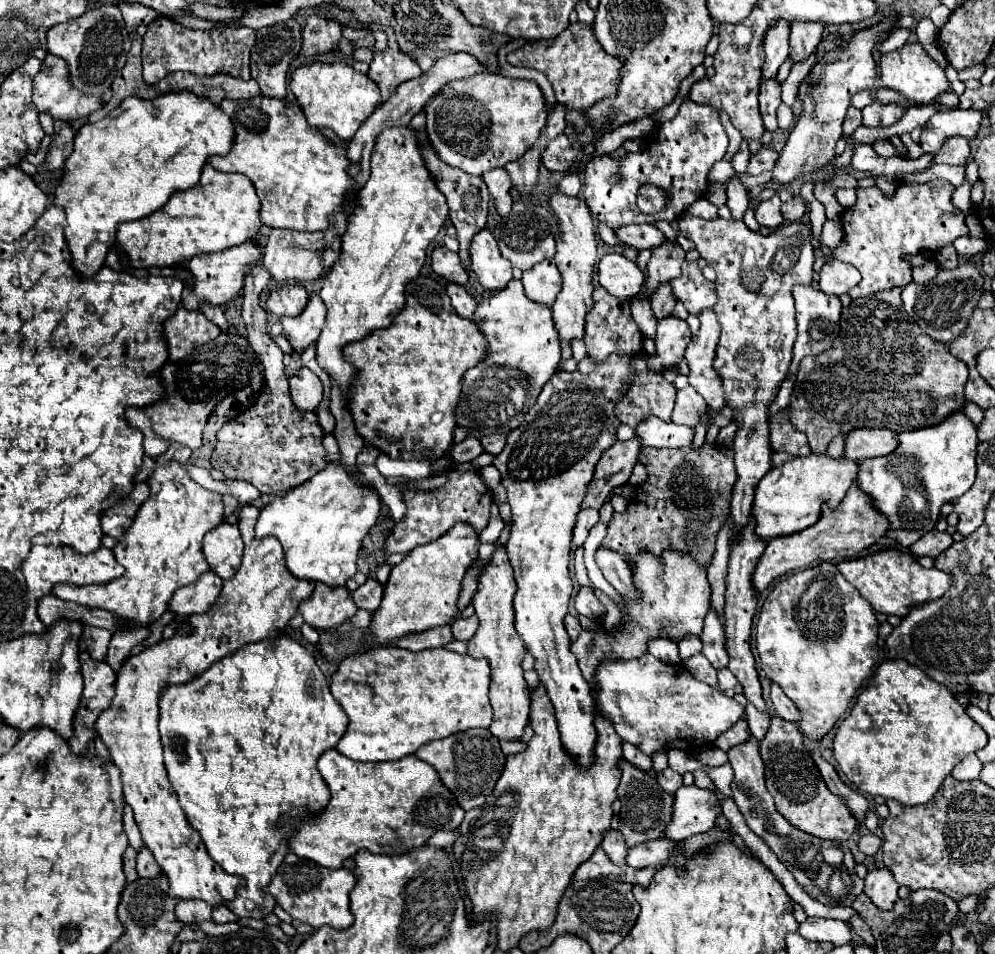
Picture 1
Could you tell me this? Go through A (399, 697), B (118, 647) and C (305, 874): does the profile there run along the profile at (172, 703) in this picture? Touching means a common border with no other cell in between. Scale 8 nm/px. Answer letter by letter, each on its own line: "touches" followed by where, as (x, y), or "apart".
A: touches (343, 711)
B: apart
C: touches (272, 877)

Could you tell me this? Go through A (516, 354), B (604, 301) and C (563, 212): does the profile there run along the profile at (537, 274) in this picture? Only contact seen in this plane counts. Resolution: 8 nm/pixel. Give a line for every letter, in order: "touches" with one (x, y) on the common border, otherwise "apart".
A: touches (530, 297)
B: apart
C: touches (561, 279)

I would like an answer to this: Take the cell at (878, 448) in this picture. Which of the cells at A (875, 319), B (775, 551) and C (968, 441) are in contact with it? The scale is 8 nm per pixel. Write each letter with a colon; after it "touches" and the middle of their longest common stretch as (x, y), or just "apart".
A: touches (872, 427)
B: apart
C: touches (883, 455)

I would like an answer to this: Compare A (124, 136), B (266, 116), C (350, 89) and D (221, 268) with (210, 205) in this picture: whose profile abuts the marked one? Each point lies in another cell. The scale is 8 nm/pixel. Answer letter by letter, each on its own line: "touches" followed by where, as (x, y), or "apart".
A: touches (160, 207)
B: touches (253, 187)
C: apart
D: touches (219, 251)

